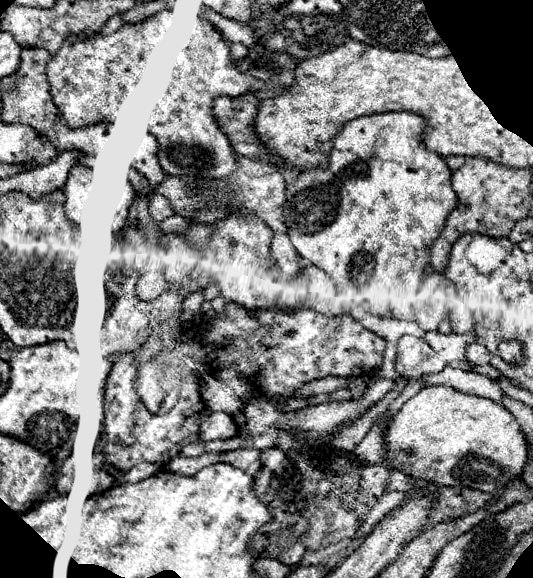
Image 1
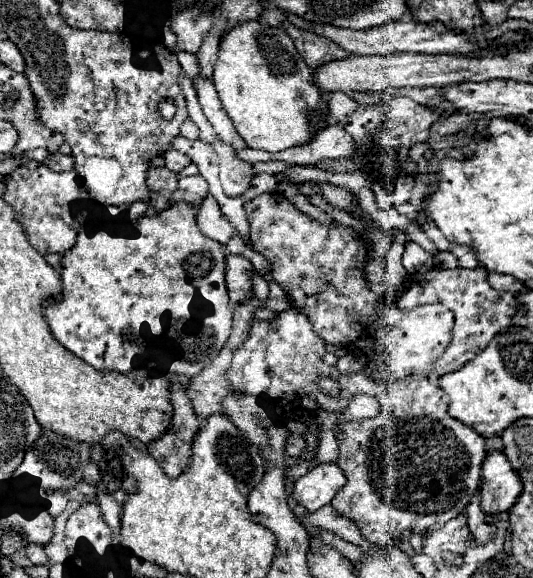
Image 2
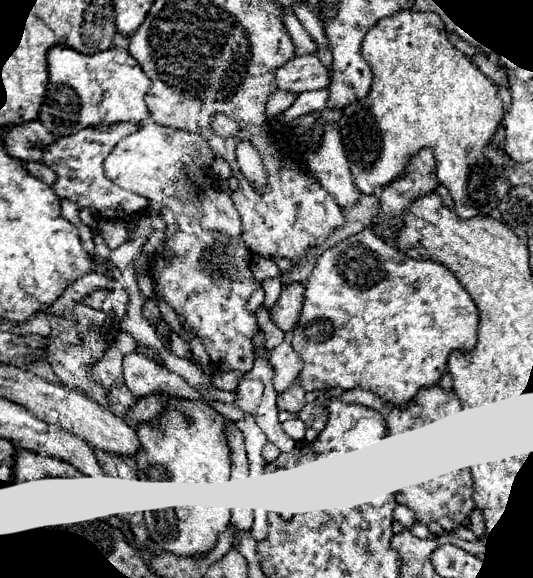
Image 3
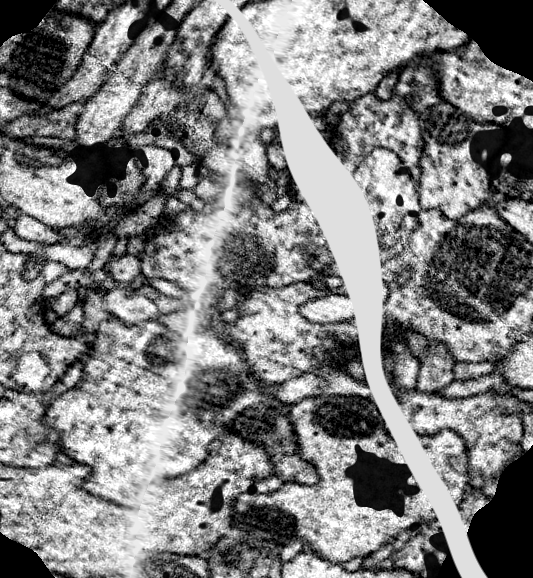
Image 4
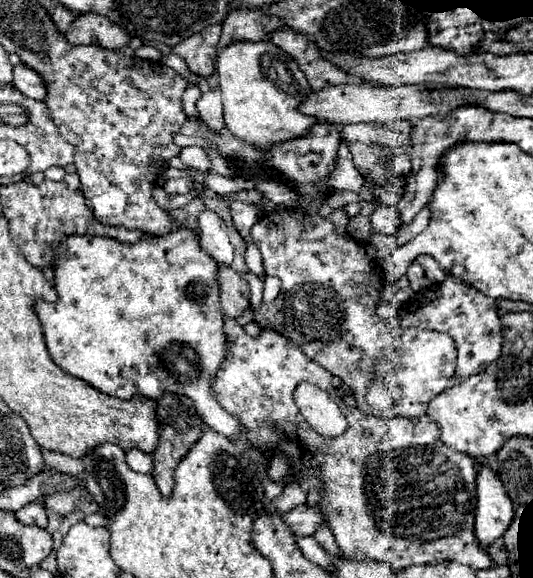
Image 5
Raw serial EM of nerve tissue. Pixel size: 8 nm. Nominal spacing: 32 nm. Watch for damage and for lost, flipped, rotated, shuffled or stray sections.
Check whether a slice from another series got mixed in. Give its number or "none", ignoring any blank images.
none

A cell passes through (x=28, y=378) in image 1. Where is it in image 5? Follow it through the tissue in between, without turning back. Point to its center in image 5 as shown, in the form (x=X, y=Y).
(x=479, y=414)

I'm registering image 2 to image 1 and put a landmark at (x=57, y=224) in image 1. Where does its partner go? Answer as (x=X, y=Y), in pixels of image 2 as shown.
(x=359, y=485)

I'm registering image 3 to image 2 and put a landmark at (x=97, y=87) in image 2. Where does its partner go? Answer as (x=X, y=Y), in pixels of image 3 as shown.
(x=342, y=571)

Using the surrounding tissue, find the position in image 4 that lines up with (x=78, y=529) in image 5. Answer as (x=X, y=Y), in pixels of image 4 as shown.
(x=285, y=573)

